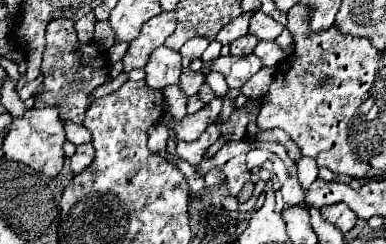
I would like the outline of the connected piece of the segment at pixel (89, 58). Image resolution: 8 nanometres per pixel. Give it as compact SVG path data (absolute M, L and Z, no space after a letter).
M57 19L47 27L47 49L43 53L41 75L43 84L39 90L44 93L35 94L34 107L59 107L63 123L83 123L85 111L89 109L89 103L93 103L93 89L107 81L109 63L105 53L101 53L93 41L81 43L77 39L71 19Z

